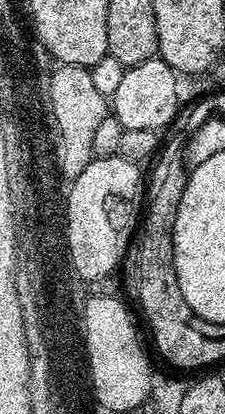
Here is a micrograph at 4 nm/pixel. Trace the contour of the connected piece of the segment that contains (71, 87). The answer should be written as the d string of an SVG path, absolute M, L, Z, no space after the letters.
M64 63L56 69L52 84L52 98L55 101L56 114L64 136L64 171L78 177L93 158L93 136L97 125L109 114L109 99L93 85L93 77L86 67Z

